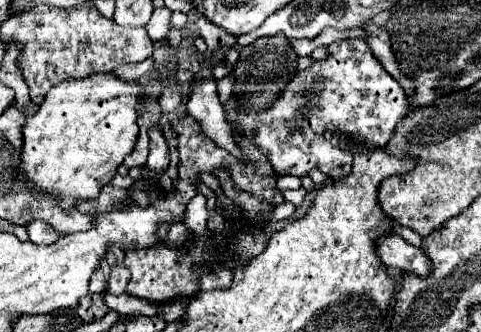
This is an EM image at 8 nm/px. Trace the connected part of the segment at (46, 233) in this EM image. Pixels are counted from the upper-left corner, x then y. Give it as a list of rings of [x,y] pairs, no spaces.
[[[39,220],[27,224],[27,232],[29,232],[29,240],[33,244],[53,244],[59,238],[59,234],[49,224],[39,222]]]

